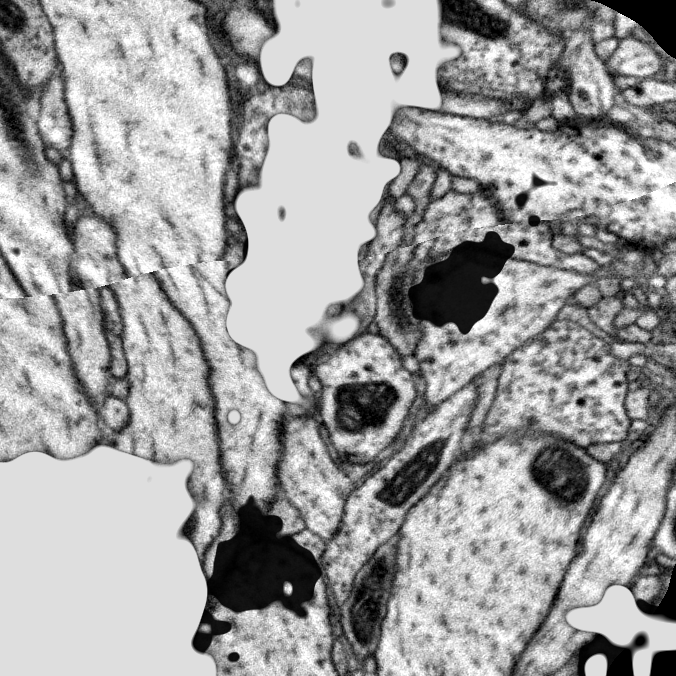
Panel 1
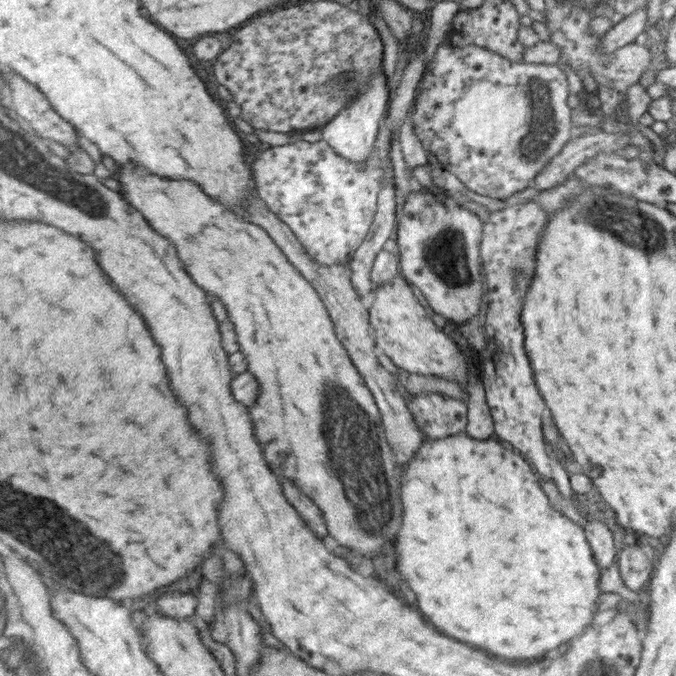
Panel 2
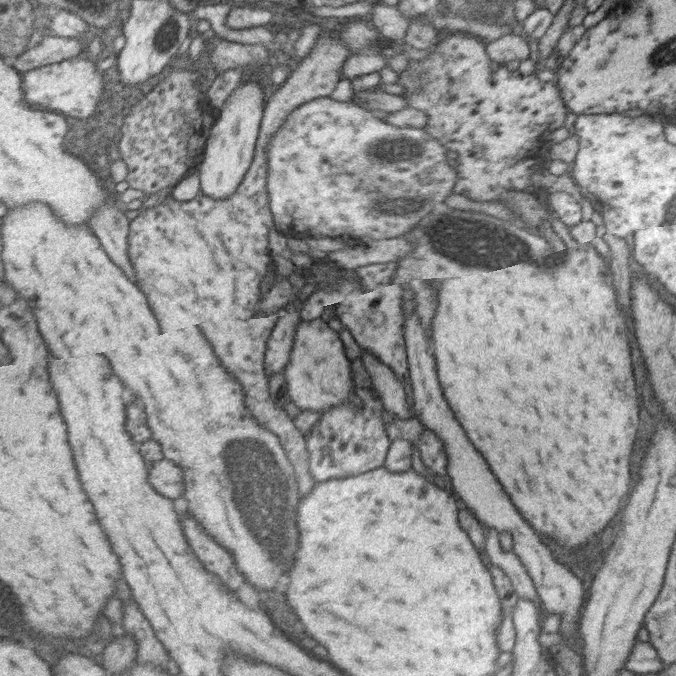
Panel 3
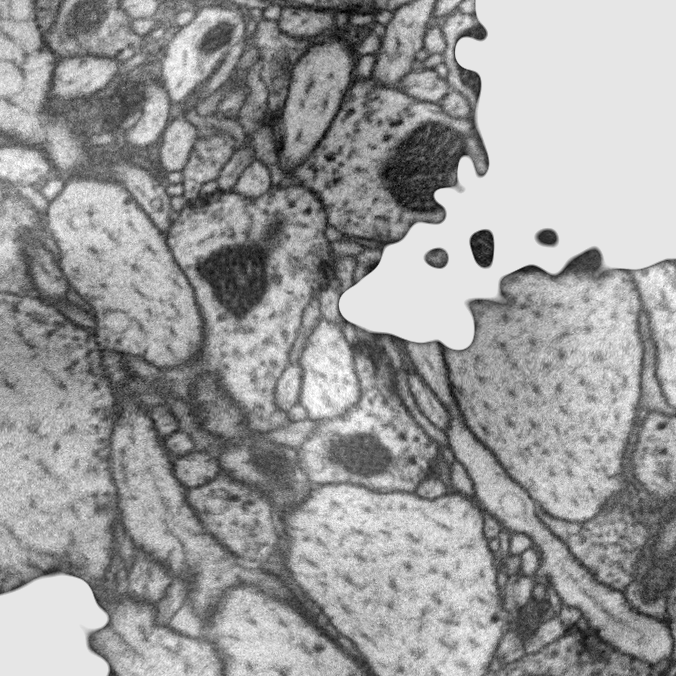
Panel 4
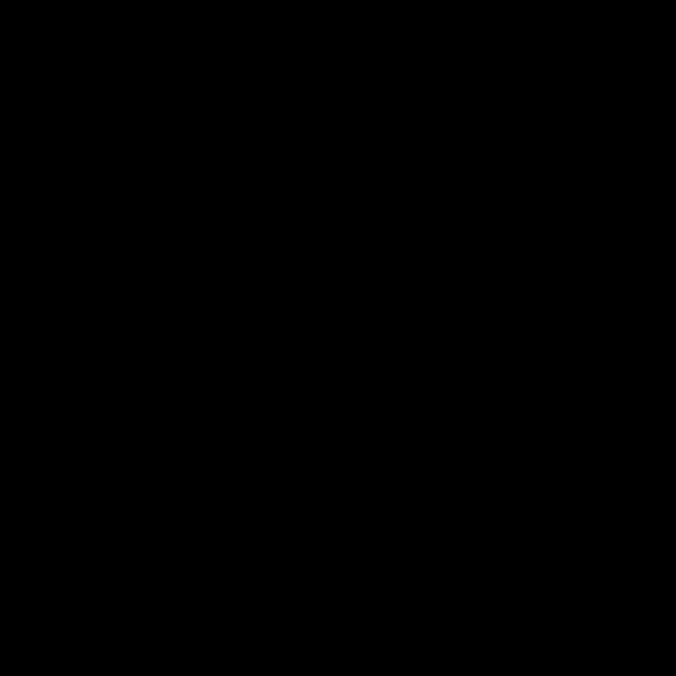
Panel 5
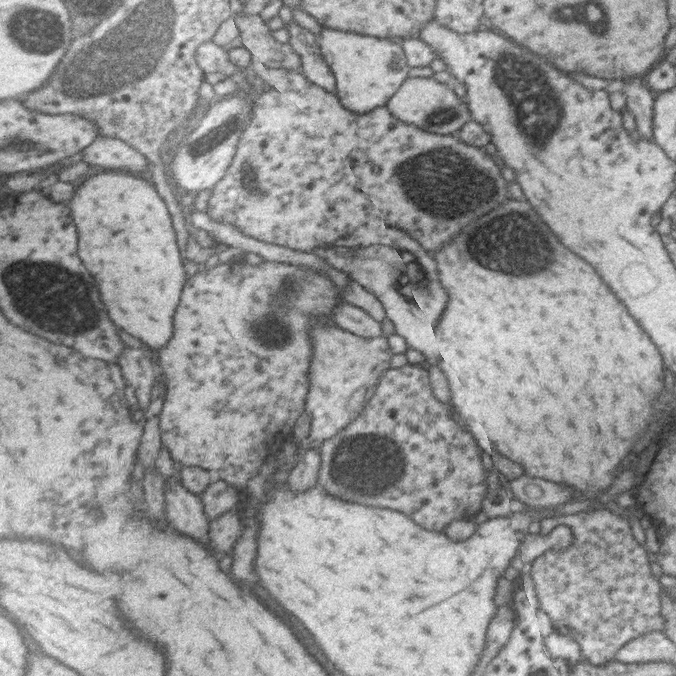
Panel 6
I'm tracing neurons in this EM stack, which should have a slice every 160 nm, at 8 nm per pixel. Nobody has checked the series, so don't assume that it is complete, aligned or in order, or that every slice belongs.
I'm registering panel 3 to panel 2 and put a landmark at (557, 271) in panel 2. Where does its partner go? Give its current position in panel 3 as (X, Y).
(482, 305)

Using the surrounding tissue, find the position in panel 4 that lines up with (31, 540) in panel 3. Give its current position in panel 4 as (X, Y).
(48, 534)

